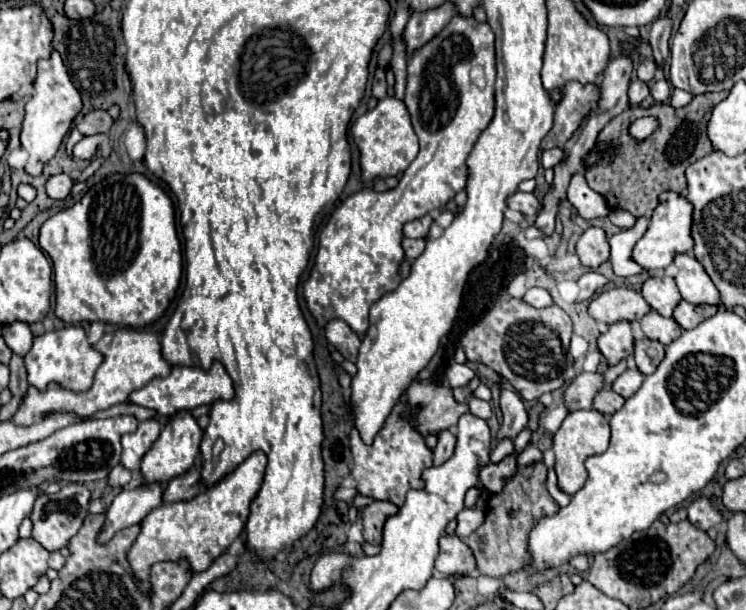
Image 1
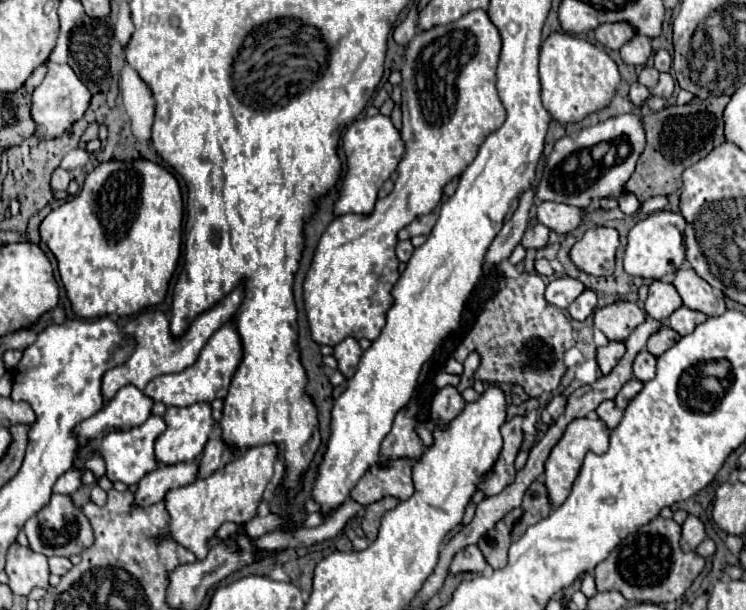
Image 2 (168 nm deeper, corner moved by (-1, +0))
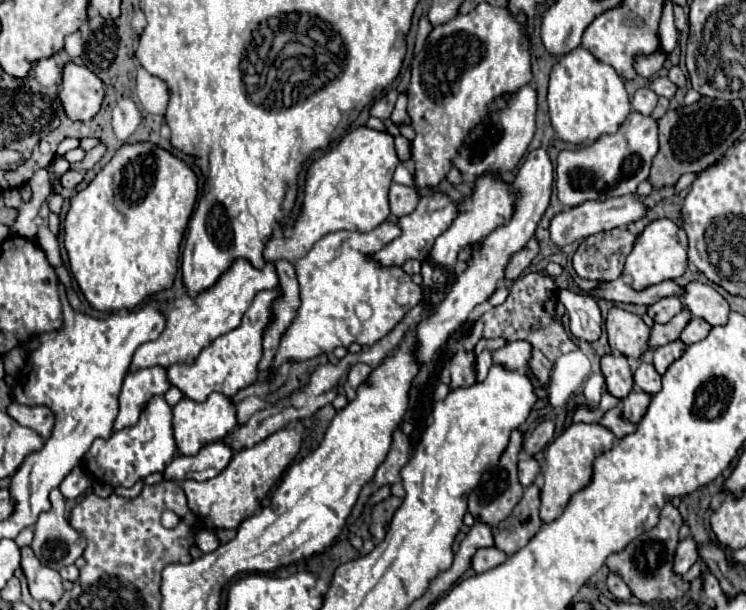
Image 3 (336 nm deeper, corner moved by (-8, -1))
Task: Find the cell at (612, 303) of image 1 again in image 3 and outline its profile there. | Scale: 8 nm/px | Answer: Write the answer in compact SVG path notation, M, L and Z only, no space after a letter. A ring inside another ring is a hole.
M612 307L608 311L606 333L608 333L608 341L610 341L612 351L620 353L628 359L638 361L650 349L648 347L650 329L642 321L642 317L630 313L626 309Z

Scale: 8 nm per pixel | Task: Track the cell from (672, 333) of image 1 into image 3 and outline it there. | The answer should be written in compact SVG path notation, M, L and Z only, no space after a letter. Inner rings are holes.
M678 339L678 341L672 341L672 343L668 343L668 345L656 347L656 349L654 349L654 359L652 359L654 369L656 369L660 375L664 375L666 369L668 369L676 359L680 359L684 351L686 351L686 345L684 345L680 339Z

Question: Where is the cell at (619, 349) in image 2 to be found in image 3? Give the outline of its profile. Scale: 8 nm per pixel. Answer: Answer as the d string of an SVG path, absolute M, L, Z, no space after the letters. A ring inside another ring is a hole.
M612 353L612 355L602 357L602 375L606 379L608 393L614 395L616 399L628 397L628 393L634 389L628 359L620 357L620 353Z

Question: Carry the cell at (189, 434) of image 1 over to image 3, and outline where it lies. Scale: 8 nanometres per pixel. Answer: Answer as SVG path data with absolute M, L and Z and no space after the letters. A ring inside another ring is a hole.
M212 393L208 395L206 401L196 403L188 397L182 397L174 407L172 407L172 429L174 429L174 439L178 445L178 451L182 455L196 455L200 451L202 445L212 443L212 441L220 441L224 439L228 433L234 431L234 427L238 425L236 421L236 409L230 397L222 395L222 393Z

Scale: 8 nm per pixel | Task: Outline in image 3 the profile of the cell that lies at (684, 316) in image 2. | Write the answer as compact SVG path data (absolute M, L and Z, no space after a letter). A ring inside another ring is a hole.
M694 317L694 319L684 327L684 331L682 331L682 335L680 335L680 341L686 343L686 345L698 343L698 341L702 341L702 339L708 335L710 329L712 329L712 327L710 327L706 321L700 321L698 317Z

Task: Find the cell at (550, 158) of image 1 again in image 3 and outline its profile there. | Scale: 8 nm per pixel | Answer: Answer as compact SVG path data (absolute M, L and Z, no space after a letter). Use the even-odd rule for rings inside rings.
M632 111L624 125L614 135L604 135L594 145L578 151L562 151L556 167L556 189L562 205L576 207L584 201L604 201L610 197L634 193L638 183L648 179L652 159L658 151L658 123L650 115ZM626 159L636 161L636 171L622 177L622 165Z

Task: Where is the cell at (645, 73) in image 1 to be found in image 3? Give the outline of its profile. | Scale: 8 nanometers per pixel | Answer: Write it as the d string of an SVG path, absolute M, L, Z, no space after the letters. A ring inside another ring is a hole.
M656 77L656 79L652 79L650 89L652 89L656 95L662 95L662 97L666 97L666 99L672 101L678 87L676 87L668 77Z

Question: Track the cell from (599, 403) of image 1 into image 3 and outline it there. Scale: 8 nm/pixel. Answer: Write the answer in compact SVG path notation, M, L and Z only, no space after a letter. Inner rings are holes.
M620 407L610 409L610 411L602 417L600 425L606 427L606 429L610 429L610 431L616 435L616 439L622 439L622 437L626 437L626 435L630 435L630 433L636 431L636 425L632 425L632 423L622 415Z

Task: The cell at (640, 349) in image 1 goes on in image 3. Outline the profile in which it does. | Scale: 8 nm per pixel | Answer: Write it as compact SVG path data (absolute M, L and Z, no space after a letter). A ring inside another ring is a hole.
M640 363L640 367L634 371L634 383L648 395L660 391L660 375L650 363Z

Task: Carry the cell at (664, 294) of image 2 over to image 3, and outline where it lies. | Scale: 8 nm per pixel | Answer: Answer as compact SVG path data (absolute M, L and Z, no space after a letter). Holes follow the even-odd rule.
M666 297L658 303L648 307L648 315L654 319L654 323L668 323L676 313L680 313L682 303L678 297Z

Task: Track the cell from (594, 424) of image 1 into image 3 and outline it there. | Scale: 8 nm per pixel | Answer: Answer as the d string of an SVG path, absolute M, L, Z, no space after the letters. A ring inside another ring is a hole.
M574 423L564 429L548 447L546 447L546 469L544 469L544 485L540 489L540 519L542 523L550 523L558 519L568 505L570 497L582 491L592 479L592 463L604 451L614 447L616 437L598 423Z

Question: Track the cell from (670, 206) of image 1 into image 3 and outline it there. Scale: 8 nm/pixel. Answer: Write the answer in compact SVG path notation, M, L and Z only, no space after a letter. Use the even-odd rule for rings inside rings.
M658 219L658 221L652 221L650 225L646 225L646 229L640 233L632 253L626 257L624 273L630 275L630 279L632 279L630 287L634 291L642 291L642 289L662 283L666 279L682 277L682 273L686 271L686 263L688 263L686 249L688 249L686 233L674 221Z

